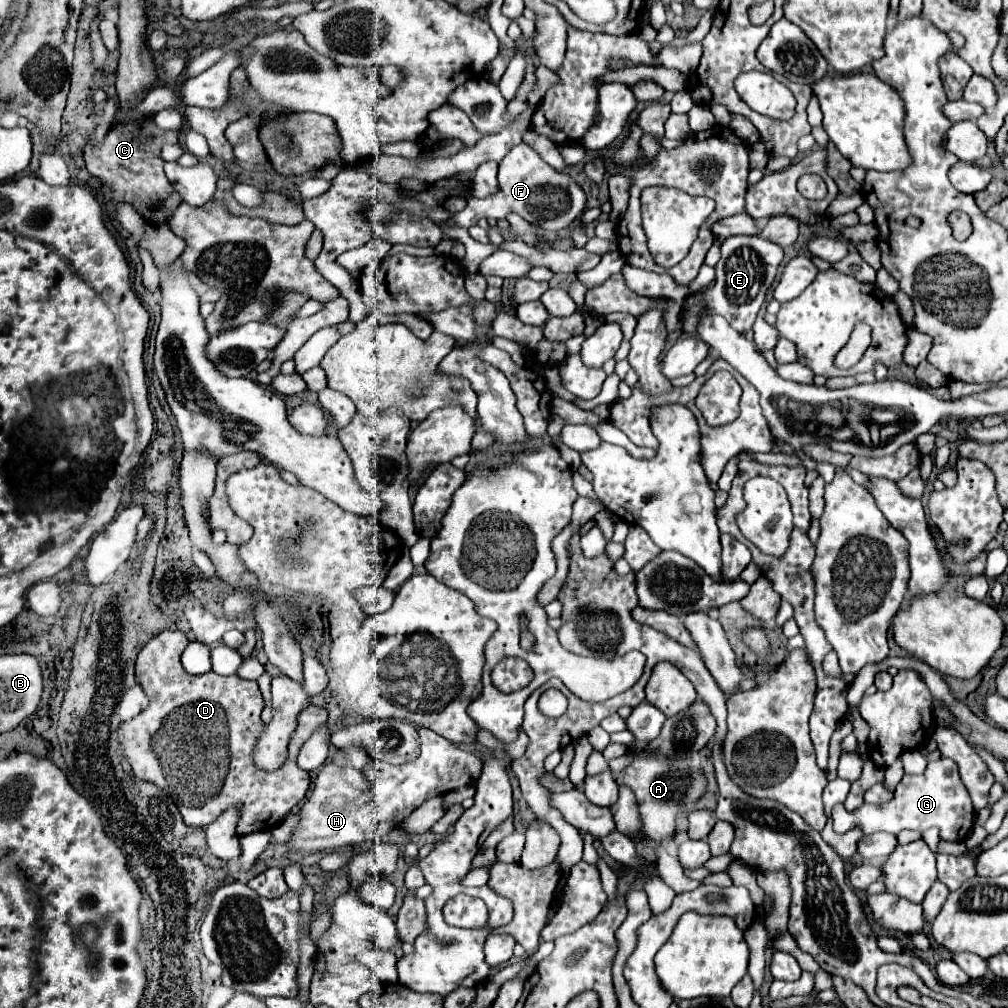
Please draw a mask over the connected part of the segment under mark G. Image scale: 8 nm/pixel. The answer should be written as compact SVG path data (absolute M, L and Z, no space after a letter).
M942 757L940 761L930 761L922 775L904 775L888 803L864 803L852 813L846 811L842 803L838 803L832 811L832 819L836 833L846 833L856 825L862 827L864 835L876 832L900 833L904 829L926 831L930 827L938 827L940 839L958 841L960 835L960 841L964 841L974 825L974 807L964 783L960 781L958 767L954 767L952 759Z

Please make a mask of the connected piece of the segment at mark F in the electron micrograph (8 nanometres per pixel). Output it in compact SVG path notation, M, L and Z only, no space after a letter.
M522 141L500 163L498 191L484 199L476 199L476 197L468 199L464 211L456 213L452 221L448 221L446 225L460 225L468 229L476 225L482 217L506 219L508 213L518 213L528 223L538 223L542 231L556 233L566 229L574 221L578 221L584 207L586 207L586 193L582 191L582 187L570 175L550 167L528 143Z

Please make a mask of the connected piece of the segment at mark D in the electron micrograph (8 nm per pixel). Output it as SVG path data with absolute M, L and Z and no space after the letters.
M162 631L140 651L136 677L150 705L120 727L118 741L122 755L126 755L136 777L158 783L174 797L186 825L206 827L226 807L236 805L242 811L238 835L272 831L306 795L310 777L298 767L296 757L318 725L326 723L328 713L322 707L308 705L300 713L286 763L274 773L264 773L252 761L254 745L264 727L260 719L264 701L258 683L238 675L224 677L214 671L204 675L186 673L180 665L180 655L188 643L182 631Z

